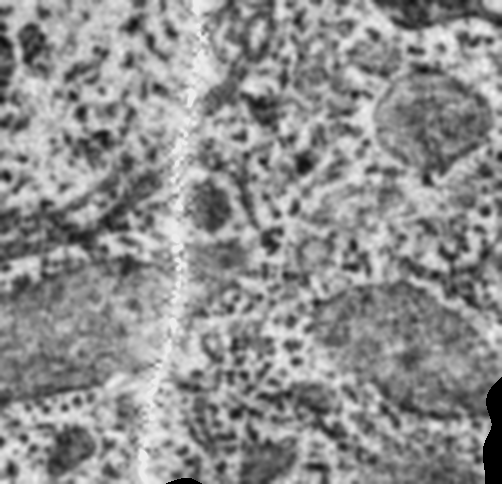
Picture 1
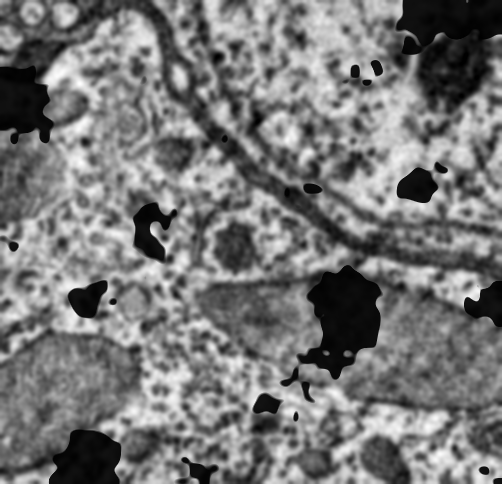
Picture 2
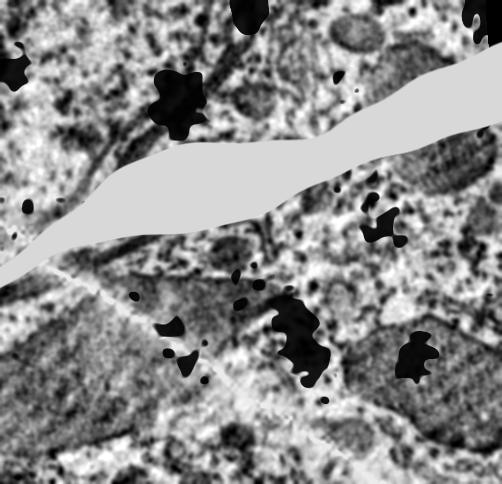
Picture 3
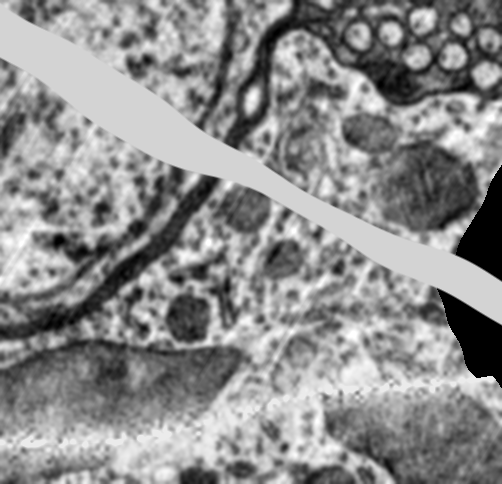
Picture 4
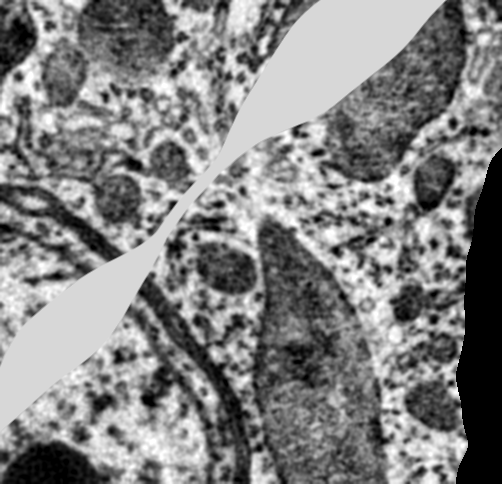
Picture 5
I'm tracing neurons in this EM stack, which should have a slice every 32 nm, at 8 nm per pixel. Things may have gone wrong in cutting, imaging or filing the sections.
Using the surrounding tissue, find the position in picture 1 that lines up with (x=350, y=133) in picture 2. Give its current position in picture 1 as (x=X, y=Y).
(x=88, y=120)

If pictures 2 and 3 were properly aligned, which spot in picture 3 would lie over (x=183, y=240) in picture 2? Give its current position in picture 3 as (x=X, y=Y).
(x=281, y=240)

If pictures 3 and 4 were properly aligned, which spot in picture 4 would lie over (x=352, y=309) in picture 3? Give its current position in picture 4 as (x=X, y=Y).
(x=312, y=362)

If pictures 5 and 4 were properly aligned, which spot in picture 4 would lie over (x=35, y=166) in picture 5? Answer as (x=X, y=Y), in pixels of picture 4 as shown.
(x=288, y=97)

